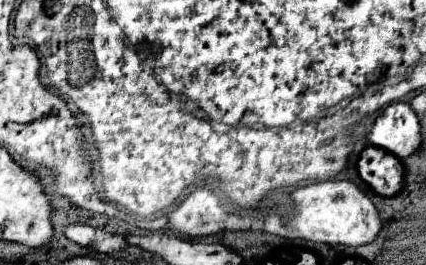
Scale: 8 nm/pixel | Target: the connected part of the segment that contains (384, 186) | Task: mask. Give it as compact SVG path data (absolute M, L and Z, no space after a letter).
M366 147L358 159L360 177L378 195L396 195L402 187L404 167L398 157L380 147Z

